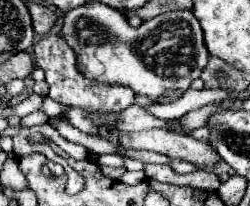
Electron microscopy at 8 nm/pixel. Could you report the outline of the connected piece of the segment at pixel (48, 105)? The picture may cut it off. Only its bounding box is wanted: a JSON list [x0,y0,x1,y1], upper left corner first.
[40,97,68,117]

